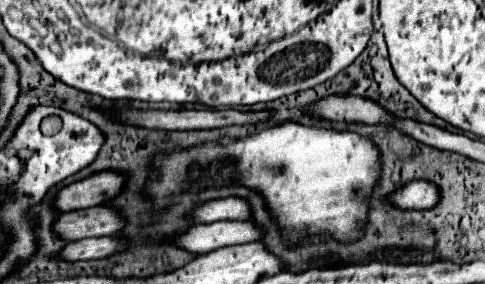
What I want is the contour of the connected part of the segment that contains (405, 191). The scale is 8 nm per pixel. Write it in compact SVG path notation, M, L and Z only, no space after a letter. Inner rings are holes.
M425 180L409 182L405 188L397 190L391 198L399 208L413 208L413 210L425 210L433 208L439 200L439 188L435 184L429 184Z

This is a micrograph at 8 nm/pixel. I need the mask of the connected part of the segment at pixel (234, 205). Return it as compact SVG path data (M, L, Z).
M223 198L211 200L193 212L197 222L217 222L217 220L247 220L249 218L249 204L241 198Z

